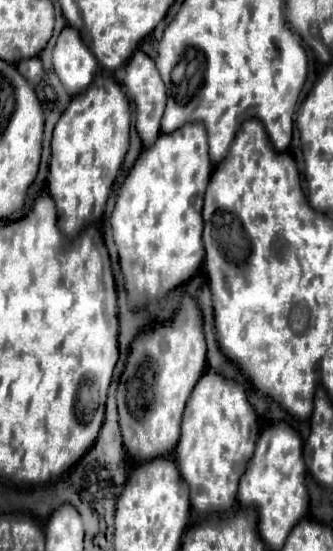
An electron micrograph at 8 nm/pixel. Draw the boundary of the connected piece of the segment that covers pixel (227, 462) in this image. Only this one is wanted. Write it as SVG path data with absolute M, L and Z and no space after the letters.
M205 372L199 382L195 384L187 406L183 414L181 424L181 438L175 450L175 460L179 466L179 472L183 480L189 486L191 494L191 506L199 512L225 512L235 506L237 500L237 484L241 478L241 472L237 472L251 456L255 448L255 440L259 436L259 418L253 410L253 406L247 400L247 388L241 382L235 382L231 378L225 378L217 372Z

